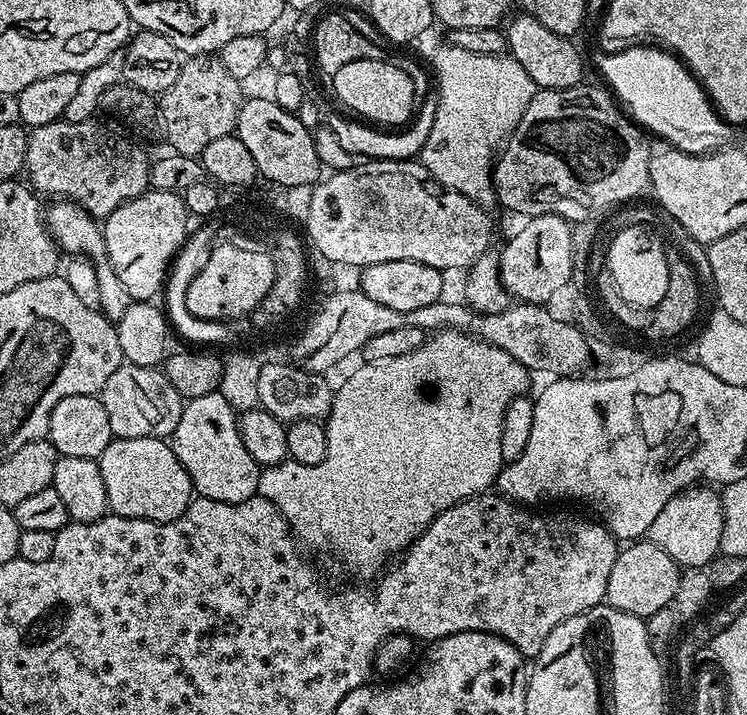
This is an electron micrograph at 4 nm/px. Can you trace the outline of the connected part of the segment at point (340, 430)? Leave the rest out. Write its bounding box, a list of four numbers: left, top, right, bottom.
[259,330,530,577]

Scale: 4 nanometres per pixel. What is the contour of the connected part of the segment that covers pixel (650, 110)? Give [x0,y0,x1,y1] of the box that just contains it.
[594,45,731,155]

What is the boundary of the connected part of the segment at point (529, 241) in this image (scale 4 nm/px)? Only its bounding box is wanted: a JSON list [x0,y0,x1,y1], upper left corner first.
[499,214,574,304]

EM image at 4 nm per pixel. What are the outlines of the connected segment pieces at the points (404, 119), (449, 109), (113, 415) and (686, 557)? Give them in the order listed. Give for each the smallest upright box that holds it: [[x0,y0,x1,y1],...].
[[330,59,418,126],[418,46,538,206],[98,363,186,439],[647,486,724,569]]

